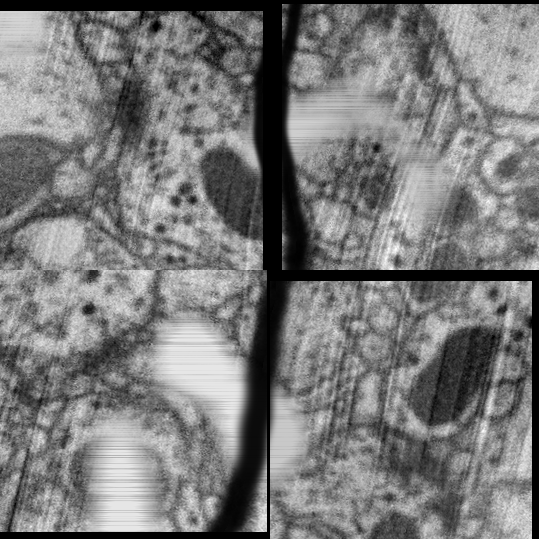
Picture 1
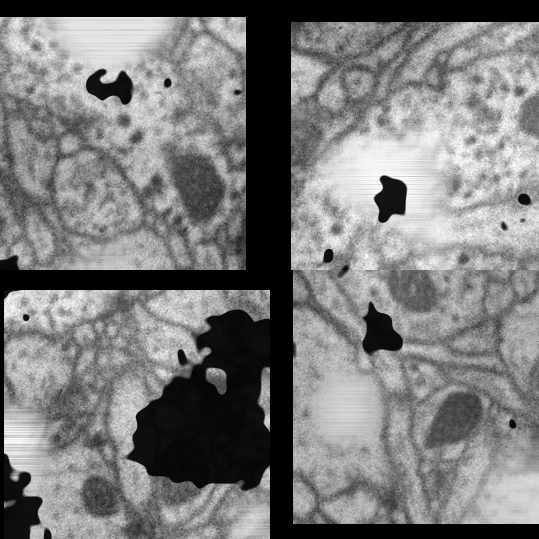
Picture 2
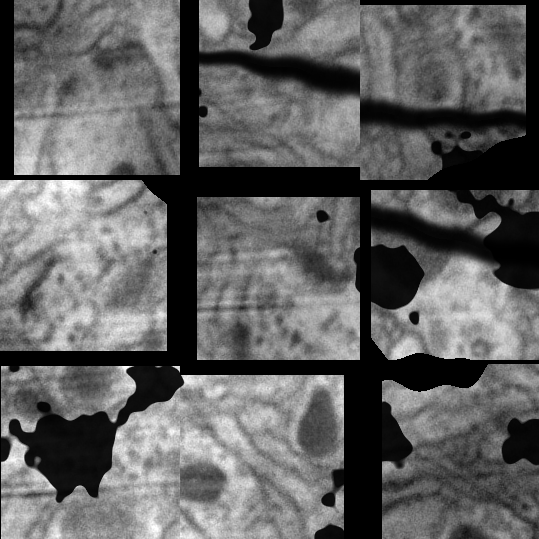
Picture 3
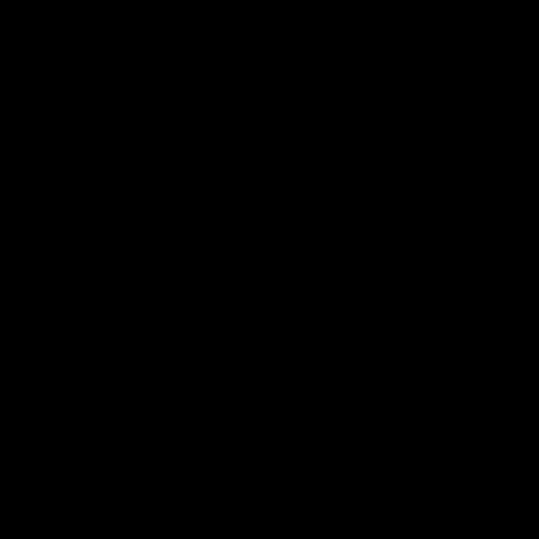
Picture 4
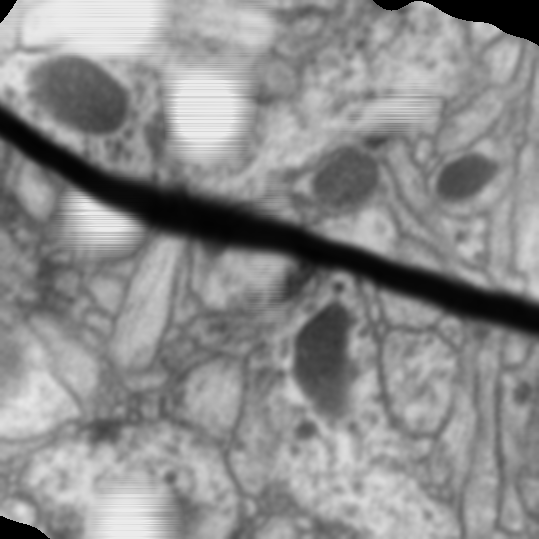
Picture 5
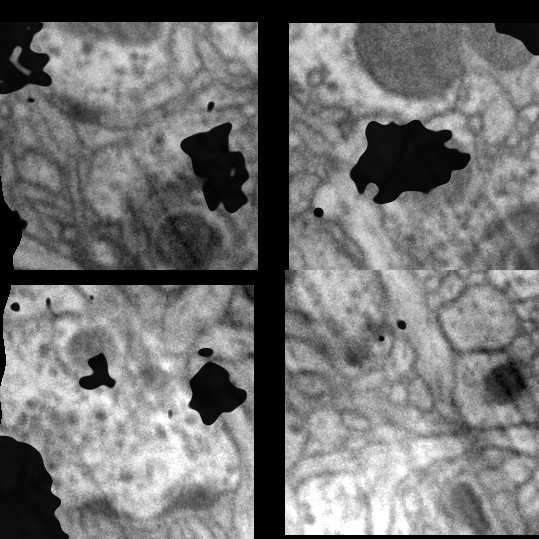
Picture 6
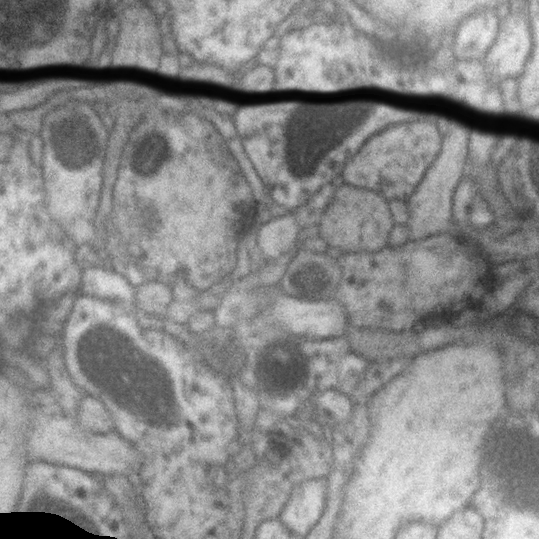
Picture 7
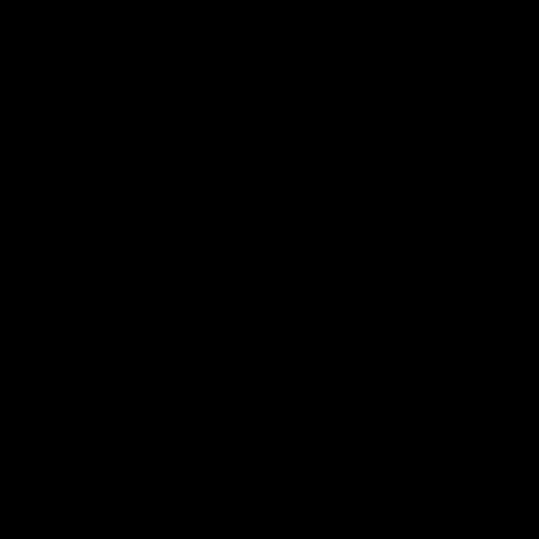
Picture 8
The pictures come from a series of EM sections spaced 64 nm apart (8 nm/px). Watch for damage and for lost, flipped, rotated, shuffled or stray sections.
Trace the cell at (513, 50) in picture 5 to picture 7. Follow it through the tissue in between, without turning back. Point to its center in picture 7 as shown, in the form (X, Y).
(306, 508)

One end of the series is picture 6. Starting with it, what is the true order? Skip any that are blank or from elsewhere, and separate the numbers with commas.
6, 3, 2, 5, 1, 7

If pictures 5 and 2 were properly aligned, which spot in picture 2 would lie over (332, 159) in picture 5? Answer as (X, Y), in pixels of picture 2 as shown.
(315, 153)

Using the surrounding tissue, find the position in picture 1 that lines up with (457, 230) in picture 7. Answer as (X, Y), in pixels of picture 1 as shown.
(336, 44)

